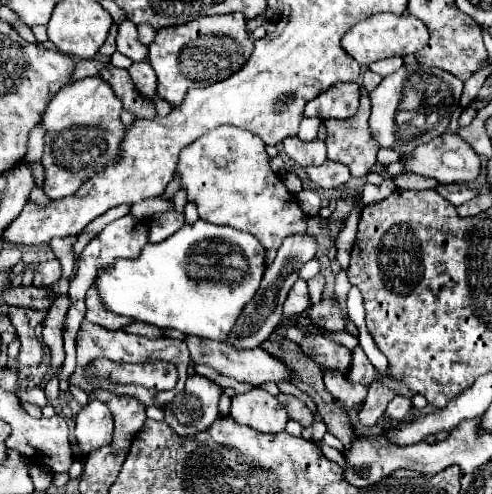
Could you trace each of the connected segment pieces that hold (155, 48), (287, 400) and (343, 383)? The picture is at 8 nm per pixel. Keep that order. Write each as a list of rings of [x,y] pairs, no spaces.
[[[241,13],[223,17],[199,17],[187,25],[159,29],[149,45],[149,63],[157,73],[157,95],[179,105],[191,87],[207,87],[237,73],[253,53],[253,41]]]
[[[279,393],[279,401],[281,401],[281,405],[287,409],[287,413],[289,413],[289,417],[291,417],[293,421],[301,423],[303,427],[311,427],[311,425],[315,423],[315,415],[313,415],[299,399]]]
[[[327,373],[325,387],[331,393],[335,401],[339,401],[347,411],[359,409],[365,403],[367,397],[367,387],[361,383],[351,383],[347,381],[341,373]]]

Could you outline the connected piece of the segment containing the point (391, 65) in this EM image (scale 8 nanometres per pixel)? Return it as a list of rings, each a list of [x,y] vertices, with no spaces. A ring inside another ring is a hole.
[[[389,57],[389,59],[383,59],[383,61],[375,61],[369,69],[385,77],[385,75],[395,73],[401,65],[403,65],[403,57]]]

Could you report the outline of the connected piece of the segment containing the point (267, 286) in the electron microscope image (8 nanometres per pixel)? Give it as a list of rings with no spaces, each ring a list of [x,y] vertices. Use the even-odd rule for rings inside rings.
[[[295,235],[295,237],[289,237],[289,239],[283,241],[283,245],[277,251],[275,261],[265,269],[265,275],[261,279],[261,285],[259,285],[255,297],[245,305],[243,313],[239,315],[239,321],[235,321],[233,329],[227,335],[227,343],[231,347],[241,349],[241,351],[243,349],[251,349],[255,345],[261,345],[273,333],[273,329],[281,323],[281,307],[283,307],[283,301],[285,301],[291,285],[299,279],[297,277],[297,271],[309,259],[315,257],[315,251],[317,251],[317,243],[309,235]]]

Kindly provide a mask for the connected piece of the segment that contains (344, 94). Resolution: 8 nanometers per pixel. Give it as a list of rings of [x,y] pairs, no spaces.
[[[335,83],[331,89],[319,93],[319,97],[311,99],[305,107],[307,117],[319,119],[349,119],[359,105],[359,83]]]

